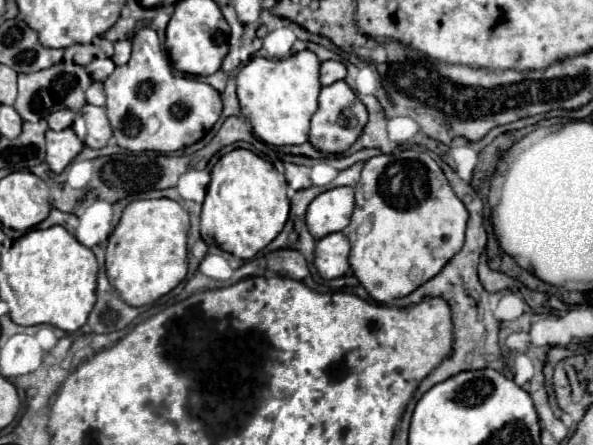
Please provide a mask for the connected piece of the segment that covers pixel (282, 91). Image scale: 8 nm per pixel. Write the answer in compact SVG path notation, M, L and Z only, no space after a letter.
M301 50L289 58L253 58L237 74L237 98L241 114L249 118L253 132L273 146L297 146L309 138L309 120L319 98L319 58L311 50Z

